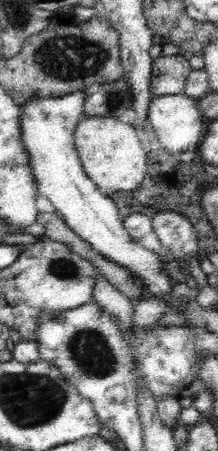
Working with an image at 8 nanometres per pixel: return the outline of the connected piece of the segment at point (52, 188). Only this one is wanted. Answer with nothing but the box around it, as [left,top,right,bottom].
[21,91,176,299]

